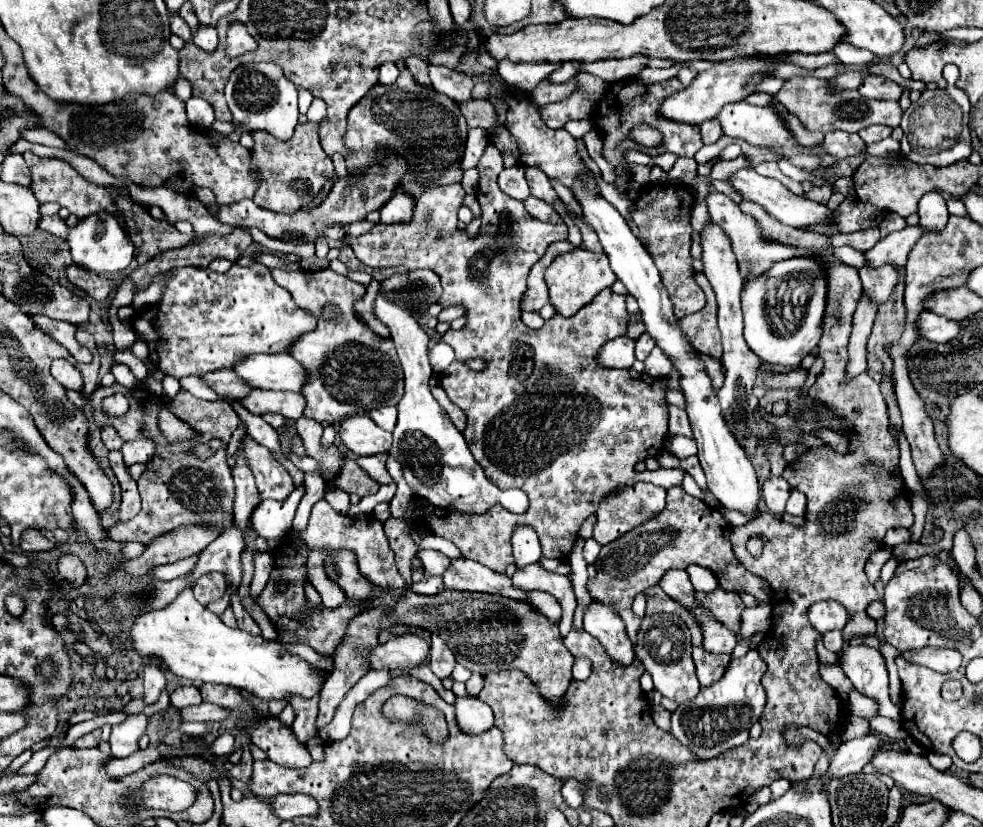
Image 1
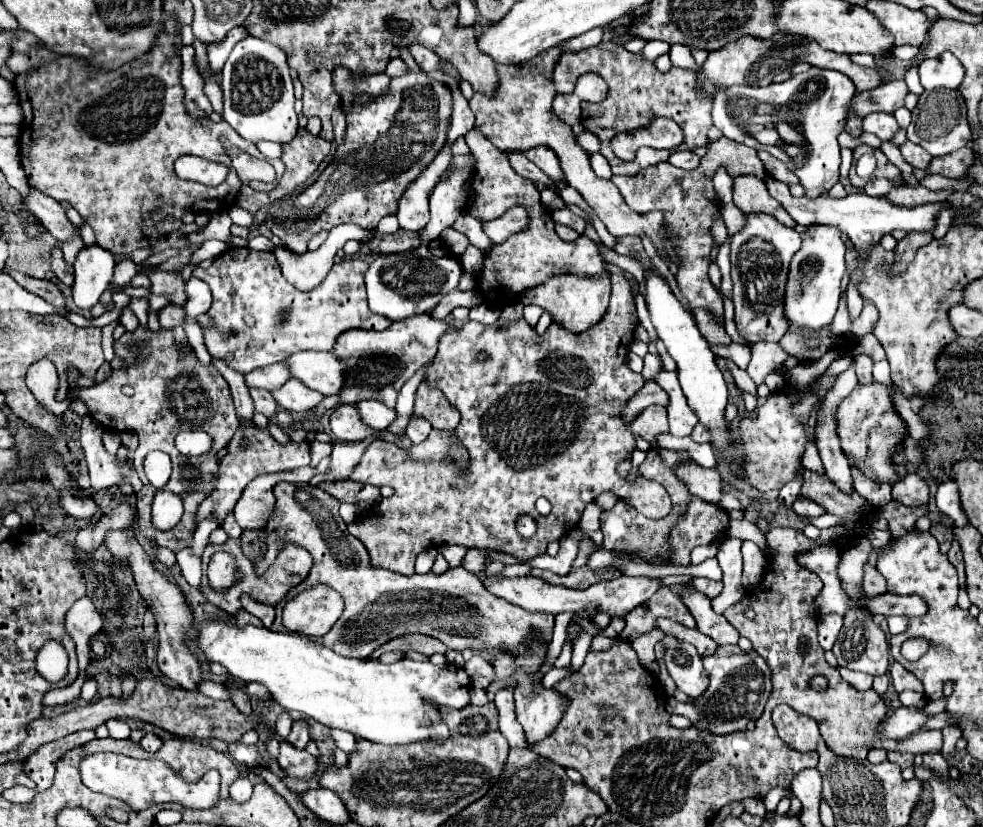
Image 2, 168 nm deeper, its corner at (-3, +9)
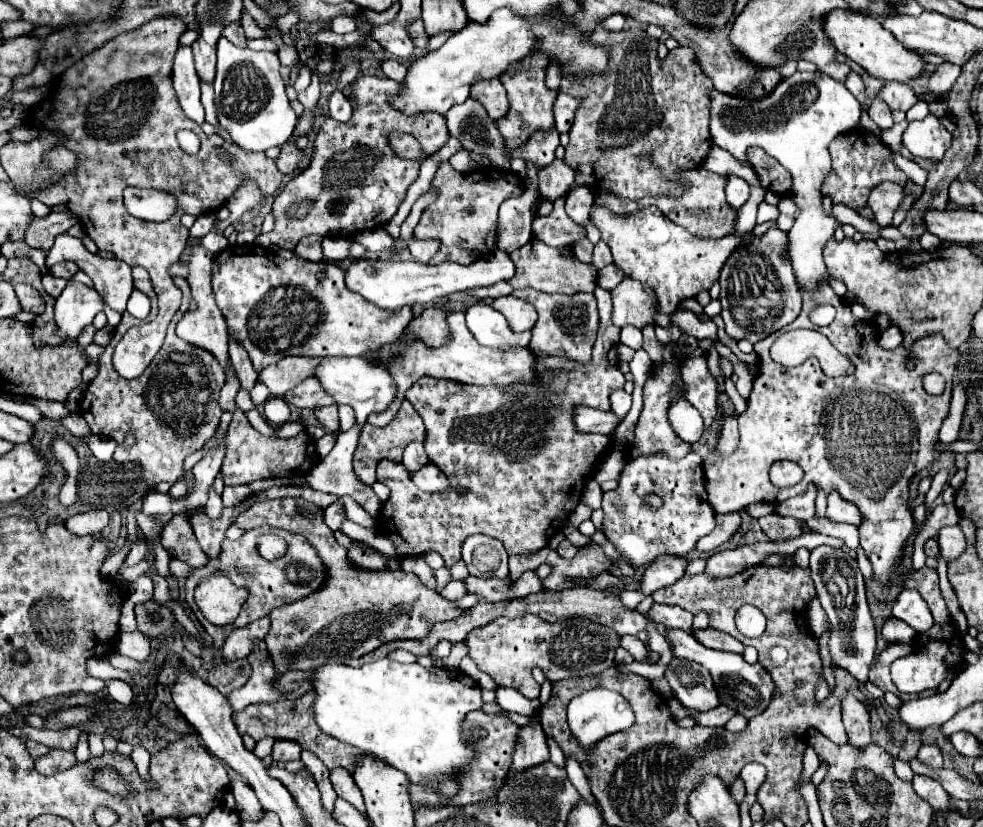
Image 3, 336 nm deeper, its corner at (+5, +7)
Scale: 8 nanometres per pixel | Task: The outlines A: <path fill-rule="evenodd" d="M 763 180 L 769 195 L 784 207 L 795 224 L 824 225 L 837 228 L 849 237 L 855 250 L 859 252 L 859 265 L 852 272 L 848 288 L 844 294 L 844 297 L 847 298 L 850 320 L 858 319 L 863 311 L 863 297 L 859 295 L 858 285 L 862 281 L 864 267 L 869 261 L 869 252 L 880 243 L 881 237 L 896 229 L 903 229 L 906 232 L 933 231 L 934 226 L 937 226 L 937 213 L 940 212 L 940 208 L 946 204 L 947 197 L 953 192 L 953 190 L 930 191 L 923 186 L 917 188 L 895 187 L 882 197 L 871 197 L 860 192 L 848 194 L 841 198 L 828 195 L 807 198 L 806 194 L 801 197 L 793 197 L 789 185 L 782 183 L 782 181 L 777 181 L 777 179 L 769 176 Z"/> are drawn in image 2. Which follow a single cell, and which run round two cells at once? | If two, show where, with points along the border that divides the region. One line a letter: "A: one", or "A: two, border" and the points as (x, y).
A: two, border (881, 197), (906, 207), (917, 206), (927, 202), (940, 201), (943, 203)

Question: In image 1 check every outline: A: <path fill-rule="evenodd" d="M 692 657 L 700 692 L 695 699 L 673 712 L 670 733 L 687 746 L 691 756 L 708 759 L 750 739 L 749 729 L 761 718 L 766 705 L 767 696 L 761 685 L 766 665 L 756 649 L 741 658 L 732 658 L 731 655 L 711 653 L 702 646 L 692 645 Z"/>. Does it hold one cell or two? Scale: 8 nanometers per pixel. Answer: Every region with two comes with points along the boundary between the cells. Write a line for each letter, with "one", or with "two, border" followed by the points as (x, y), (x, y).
A: two, border (732, 658), (723, 668), (720, 676), (709, 684), (700, 687)

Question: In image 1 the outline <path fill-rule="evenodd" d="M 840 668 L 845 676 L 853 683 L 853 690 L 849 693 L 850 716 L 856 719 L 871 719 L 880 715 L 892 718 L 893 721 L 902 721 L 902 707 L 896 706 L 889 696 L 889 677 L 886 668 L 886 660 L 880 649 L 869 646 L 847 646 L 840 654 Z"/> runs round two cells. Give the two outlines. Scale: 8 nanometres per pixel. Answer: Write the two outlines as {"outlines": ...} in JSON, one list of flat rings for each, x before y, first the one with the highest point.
{"outlines":[[[849,645,840,658,840,668,853,687,878,703,878,715,902,721,902,707,896,706,889,696,888,670,880,649]],[[856,688,848,696,851,717,869,720,878,715,878,703,874,699,863,696]]]}

